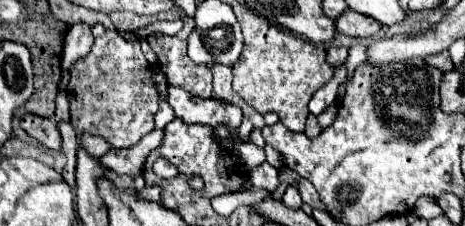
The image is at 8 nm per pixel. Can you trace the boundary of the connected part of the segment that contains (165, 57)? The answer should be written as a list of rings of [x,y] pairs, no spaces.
[[[184,16],[184,28],[176,36],[154,32],[148,36],[148,44],[158,54],[160,70],[164,72],[168,84],[180,86],[200,98],[212,98],[213,75],[210,68],[194,64],[186,56],[186,42],[192,26],[194,20],[190,16]]]

